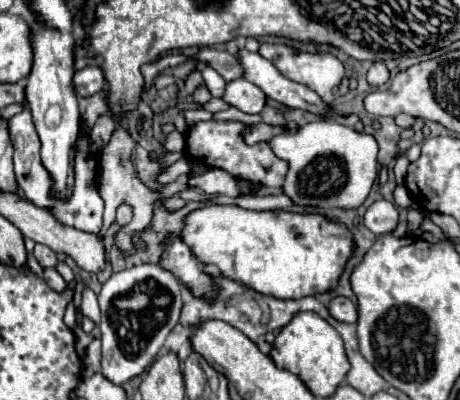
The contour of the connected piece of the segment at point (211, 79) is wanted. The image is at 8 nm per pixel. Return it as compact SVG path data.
M206 66L204 70L202 70L202 76L204 76L204 84L206 84L206 88L210 90L210 94L212 96L222 96L222 92L224 92L224 86L226 86L226 80L214 70L214 68L210 68L210 66Z

